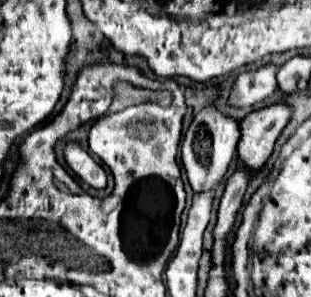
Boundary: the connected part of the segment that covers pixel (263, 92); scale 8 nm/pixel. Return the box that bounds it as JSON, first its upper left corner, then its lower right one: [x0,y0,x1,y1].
[228,62,278,106]

